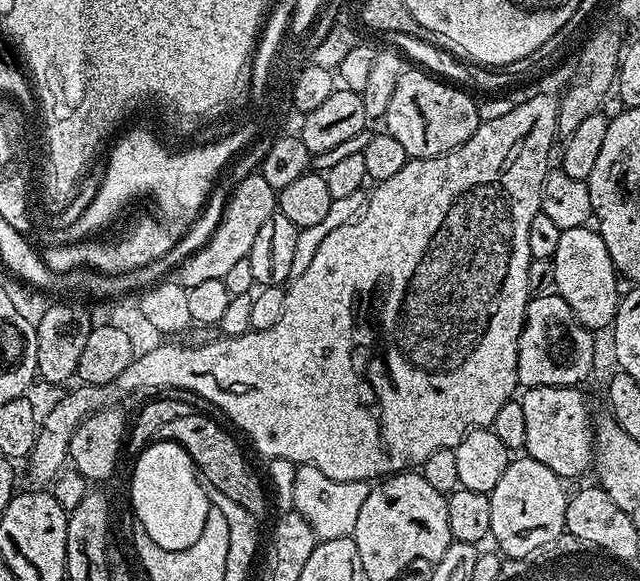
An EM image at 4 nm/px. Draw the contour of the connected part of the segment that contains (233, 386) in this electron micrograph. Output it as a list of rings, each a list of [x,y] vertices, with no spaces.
[[[541,93],[538,97],[529,97],[526,101],[518,100],[513,111],[502,115],[499,119],[490,119],[482,121],[478,125],[475,135],[471,135],[471,139],[467,139],[467,143],[463,143],[459,147],[455,147],[449,153],[440,153],[438,157],[414,157],[404,165],[395,175],[391,175],[391,179],[386,181],[376,182],[372,186],[373,194],[368,194],[365,202],[365,208],[361,210],[356,220],[348,221],[343,227],[335,227],[335,231],[331,231],[331,235],[327,235],[327,239],[323,239],[323,243],[319,243],[319,251],[315,251],[315,259],[311,259],[311,267],[307,267],[307,271],[303,271],[303,275],[292,278],[288,282],[285,289],[285,298],[283,299],[283,315],[279,315],[279,323],[275,323],[275,327],[270,329],[254,329],[245,333],[242,337],[225,337],[221,341],[209,341],[206,345],[201,345],[198,349],[192,349],[191,346],[185,345],[168,345],[162,343],[157,346],[155,351],[148,352],[142,357],[134,357],[133,361],[127,367],[127,371],[123,371],[123,375],[119,375],[111,383],[103,383],[102,385],[86,385],[78,384],[78,389],[73,389],[66,395],[62,401],[57,401],[49,409],[49,414],[44,415],[37,430],[37,441],[34,444],[33,450],[30,453],[27,464],[29,464],[29,477],[34,486],[49,487],[57,480],[62,469],[66,468],[69,461],[69,437],[76,431],[81,422],[89,416],[90,413],[98,413],[100,409],[107,409],[118,404],[117,397],[129,397],[132,393],[137,393],[140,389],[157,389],[153,391],[177,391],[173,389],[190,389],[197,397],[202,397],[205,401],[210,401],[217,409],[222,409],[243,432],[249,436],[249,441],[265,456],[265,459],[287,459],[293,462],[294,465],[314,465],[319,467],[319,471],[323,471],[323,475],[331,475],[331,479],[339,479],[340,481],[368,481],[374,479],[384,479],[394,473],[403,473],[412,470],[414,467],[420,467],[427,459],[427,455],[431,455],[440,449],[456,449],[459,442],[462,441],[471,429],[483,429],[492,426],[495,415],[499,415],[503,405],[508,401],[514,400],[515,394],[519,389],[517,379],[517,364],[519,363],[519,335],[521,328],[525,322],[525,309],[529,306],[530,291],[527,283],[527,271],[529,270],[529,262],[533,260],[531,255],[531,246],[527,243],[527,234],[531,227],[531,219],[535,219],[535,215],[541,212],[541,196],[543,195],[543,183],[545,176],[551,172],[549,165],[549,152],[553,149],[553,140],[558,140],[557,132],[557,101],[554,98],[549,98],[547,94]]]

